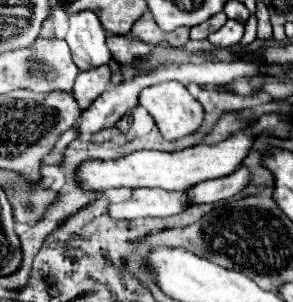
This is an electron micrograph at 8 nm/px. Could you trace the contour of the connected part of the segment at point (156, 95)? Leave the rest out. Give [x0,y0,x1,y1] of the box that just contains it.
[140,81,204,141]

